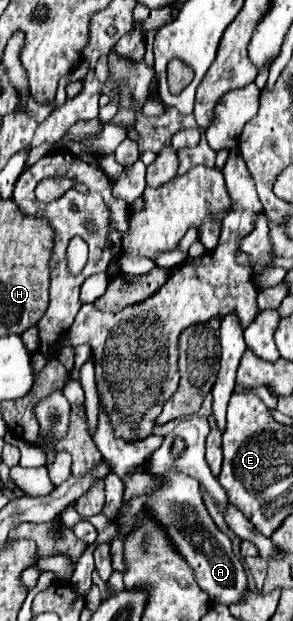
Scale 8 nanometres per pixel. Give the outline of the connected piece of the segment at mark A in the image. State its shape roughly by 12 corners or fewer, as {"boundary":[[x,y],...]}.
{"boundary":[[199,483],[167,485],[133,499],[117,523],[139,511],[169,527],[213,603],[249,593],[247,573],[201,499]]}

